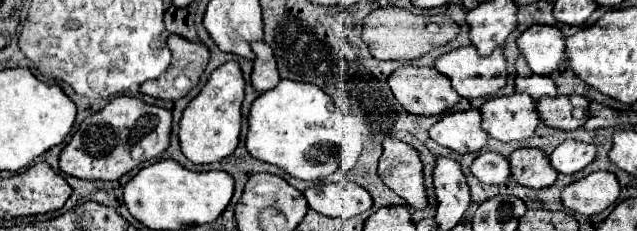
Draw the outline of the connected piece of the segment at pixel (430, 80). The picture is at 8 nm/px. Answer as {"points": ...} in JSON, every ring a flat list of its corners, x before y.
{"points":[[401,66,389,76,389,86,399,104,419,116,443,114,461,100,451,88,451,80,435,68]]}

